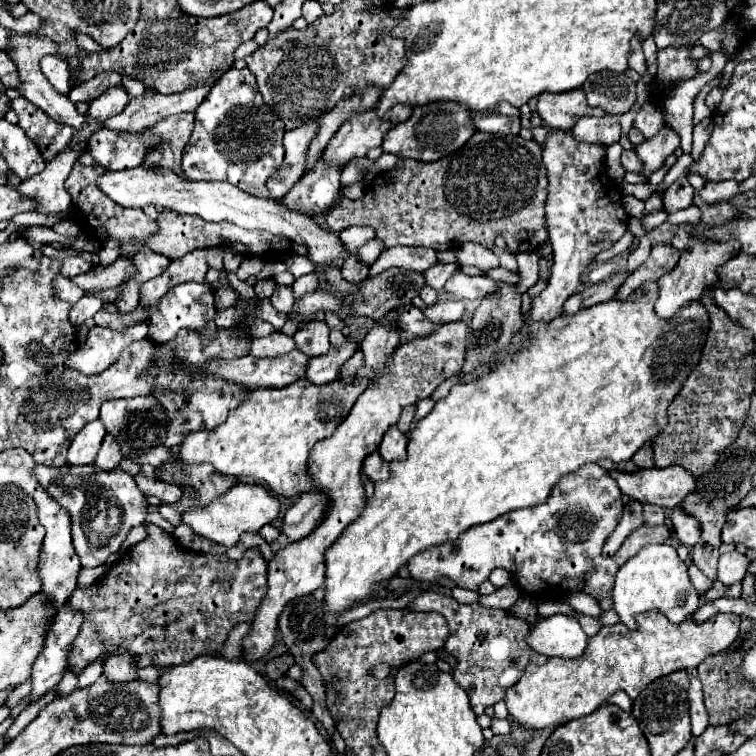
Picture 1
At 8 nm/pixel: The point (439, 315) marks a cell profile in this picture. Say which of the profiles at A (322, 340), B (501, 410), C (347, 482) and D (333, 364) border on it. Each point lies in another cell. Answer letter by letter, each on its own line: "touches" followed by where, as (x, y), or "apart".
A: apart
B: apart
C: touches (450, 321)
D: apart

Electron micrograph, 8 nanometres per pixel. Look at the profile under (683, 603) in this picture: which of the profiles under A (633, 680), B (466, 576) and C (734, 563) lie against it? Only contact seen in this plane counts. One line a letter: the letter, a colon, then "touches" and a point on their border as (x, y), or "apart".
A: touches (649, 611)
B: touches (628, 560)
C: apart

